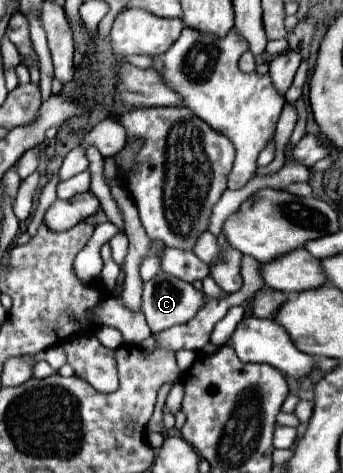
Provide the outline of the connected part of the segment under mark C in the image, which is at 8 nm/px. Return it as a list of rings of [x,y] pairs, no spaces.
[[[160,271],[154,279],[150,279],[144,285],[144,295],[142,295],[142,311],[146,315],[146,321],[152,329],[152,333],[160,333],[164,329],[170,329],[174,325],[184,325],[186,321],[190,321],[202,305],[206,305],[206,295],[198,289],[194,289],[194,285],[178,279],[178,277],[170,277],[168,273]]]

